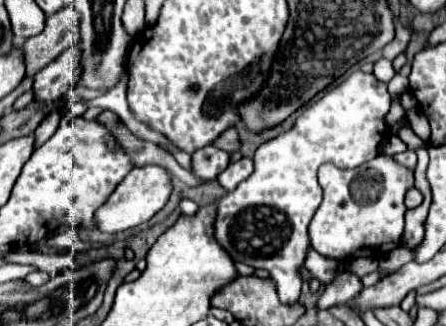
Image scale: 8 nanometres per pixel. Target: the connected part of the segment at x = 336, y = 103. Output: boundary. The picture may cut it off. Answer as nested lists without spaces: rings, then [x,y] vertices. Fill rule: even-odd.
[[[350,68],[343,76],[337,78],[334,88],[329,88],[325,96],[304,108],[297,118],[295,126],[277,138],[261,144],[255,152],[255,170],[241,182],[233,192],[219,198],[219,218],[215,222],[215,238],[229,252],[235,262],[245,262],[259,270],[267,270],[277,282],[277,294],[283,304],[295,304],[301,294],[301,266],[311,248],[309,240],[309,222],[317,208],[321,206],[321,186],[317,182],[317,168],[325,162],[331,162],[339,168],[357,168],[377,156],[377,148],[387,134],[385,114],[391,106],[391,94],[387,84],[377,80],[373,74]]]

